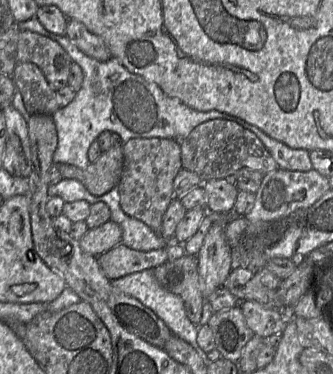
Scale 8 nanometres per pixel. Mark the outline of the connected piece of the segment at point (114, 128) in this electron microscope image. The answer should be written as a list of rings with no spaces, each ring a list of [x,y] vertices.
[[[33,17],[24,23],[17,23],[20,31],[37,32],[58,42],[83,71],[83,83],[75,98],[65,107],[59,108],[52,116],[57,131],[57,147],[53,163],[66,163],[80,169],[90,164],[88,150],[103,131],[115,132],[124,143],[132,138],[168,138],[182,141],[198,125],[213,119],[236,122],[253,132],[267,148],[278,168],[291,171],[309,171],[313,168],[309,151],[290,148],[283,142],[271,138],[258,127],[243,119],[217,110],[207,112],[190,108],[177,98],[168,96],[158,85],[149,83],[140,75],[129,72],[116,58],[101,62],[83,53],[66,36],[57,35],[45,29]]]

